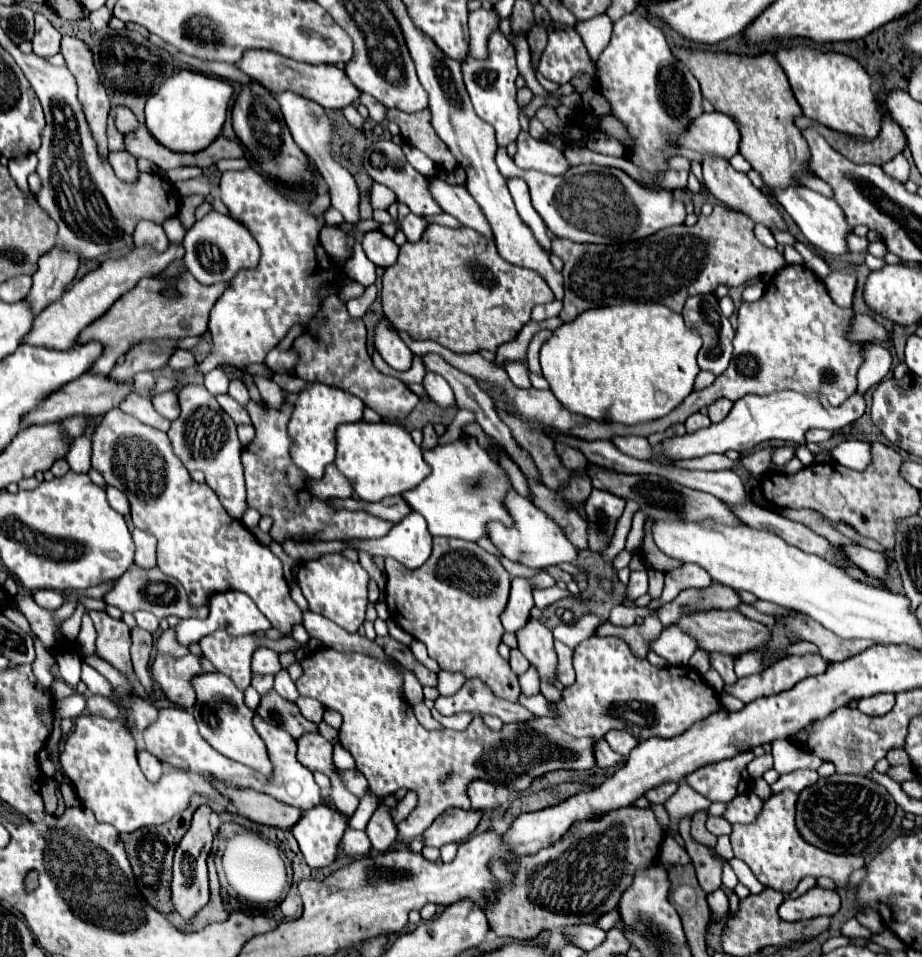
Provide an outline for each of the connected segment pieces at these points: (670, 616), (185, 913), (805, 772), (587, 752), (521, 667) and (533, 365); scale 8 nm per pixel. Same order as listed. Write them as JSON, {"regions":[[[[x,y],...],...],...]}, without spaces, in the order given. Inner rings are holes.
{"regions":[[[[711,583],[705,589],[685,589],[673,601],[665,603],[655,611],[663,627],[677,623],[683,615],[695,611],[713,611],[713,609],[737,609],[741,605],[741,597],[735,589]]],[[[207,803],[199,805],[197,811],[193,813],[193,821],[189,831],[183,835],[183,839],[179,841],[177,849],[175,849],[175,857],[173,857],[173,881],[171,881],[171,901],[175,911],[185,919],[193,919],[197,915],[197,911],[201,907],[205,907],[209,903],[209,881],[207,881],[207,855],[211,851],[211,843],[213,843],[213,833],[209,829],[209,815],[211,815],[211,807]]],[[[797,769],[797,771],[793,771],[793,773],[779,775],[779,779],[771,785],[771,791],[773,791],[773,793],[779,793],[779,791],[785,791],[785,789],[791,789],[791,791],[799,793],[799,791],[803,791],[805,787],[813,785],[817,779],[819,779],[817,771],[813,771],[813,769]]],[[[589,637],[589,639],[581,641],[581,643],[575,647],[573,653],[573,659],[577,660],[577,665],[573,665],[576,672],[576,680],[571,687],[565,687],[565,689],[563,689],[563,699],[557,703],[557,711],[559,711],[557,721],[543,721],[543,717],[537,717],[537,719],[527,721],[527,723],[505,725],[501,731],[491,731],[491,729],[481,721],[481,717],[475,717],[475,719],[471,721],[471,725],[469,725],[465,731],[451,731],[451,729],[445,729],[445,731],[427,731],[427,729],[423,729],[423,727],[419,725],[419,721],[417,721],[417,717],[415,717],[411,705],[401,698],[403,695],[403,691],[401,691],[401,689],[403,689],[403,675],[401,675],[401,669],[399,669],[397,665],[389,663],[389,661],[375,661],[375,657],[365,655],[365,653],[339,653],[339,651],[327,649],[327,651],[319,651],[319,655],[313,655],[313,657],[309,657],[309,659],[299,661],[299,665],[303,667],[303,675],[297,679],[297,689],[299,689],[299,693],[301,693],[303,697],[313,697],[313,699],[321,701],[325,707],[335,709],[335,711],[339,711],[339,713],[343,715],[343,725],[341,725],[341,729],[339,729],[339,743],[355,757],[357,769],[367,777],[369,787],[371,787],[371,791],[373,791],[375,795],[383,797],[383,795],[389,795],[389,793],[393,793],[393,791],[397,791],[397,789],[401,789],[401,787],[405,787],[405,789],[415,789],[415,791],[419,793],[419,803],[417,803],[417,807],[409,813],[407,819],[403,819],[403,821],[399,823],[399,833],[397,833],[399,839],[415,839],[415,837],[421,837],[423,831],[433,823],[433,813],[443,813],[447,807],[461,807],[461,809],[469,809],[469,807],[471,807],[471,805],[469,805],[469,797],[467,797],[467,793],[465,793],[465,791],[467,791],[467,783],[469,783],[471,779],[485,779],[485,781],[491,781],[491,783],[497,783],[497,781],[509,783],[509,781],[511,781],[515,789],[527,789],[535,777],[539,777],[539,775],[543,775],[543,773],[547,773],[547,771],[555,771],[555,769],[591,769],[591,767],[595,767],[593,743],[595,743],[597,739],[601,739],[609,729],[625,729],[625,731],[631,731],[631,735],[633,735],[637,741],[649,739],[649,737],[671,738],[680,735],[694,723],[697,723],[697,721],[701,721],[712,713],[715,713],[715,711],[721,709],[721,705],[719,705],[719,701],[717,701],[717,693],[715,693],[711,687],[707,687],[707,685],[703,683],[703,677],[701,677],[695,669],[691,669],[691,667],[679,667],[679,671],[677,671],[675,667],[663,667],[663,669],[653,667],[647,659],[639,659],[639,657],[631,651],[631,647],[629,647],[621,637]],[[627,719],[639,719],[639,725],[629,723]]],[[[517,649],[511,651],[511,659],[509,659],[509,663],[511,663],[511,669],[513,669],[517,675],[521,675],[521,673],[525,673],[525,671],[529,669],[529,663],[525,661],[525,657],[523,657]]],[[[543,329],[539,331],[533,339],[531,339],[531,345],[529,345],[529,351],[527,351],[527,367],[531,373],[535,375],[541,375],[541,367],[539,367],[539,351],[541,351],[541,345],[551,337],[551,331],[549,329]]]]}

